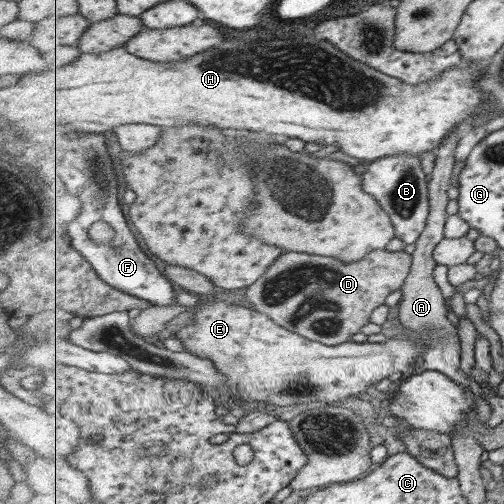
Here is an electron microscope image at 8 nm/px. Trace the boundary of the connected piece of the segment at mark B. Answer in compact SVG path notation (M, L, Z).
M399 153L367 162L364 173L365 192L372 193L380 201L385 212L389 213L396 229L396 237L405 244L416 244L427 227L431 211L429 183L421 164L421 156Z

